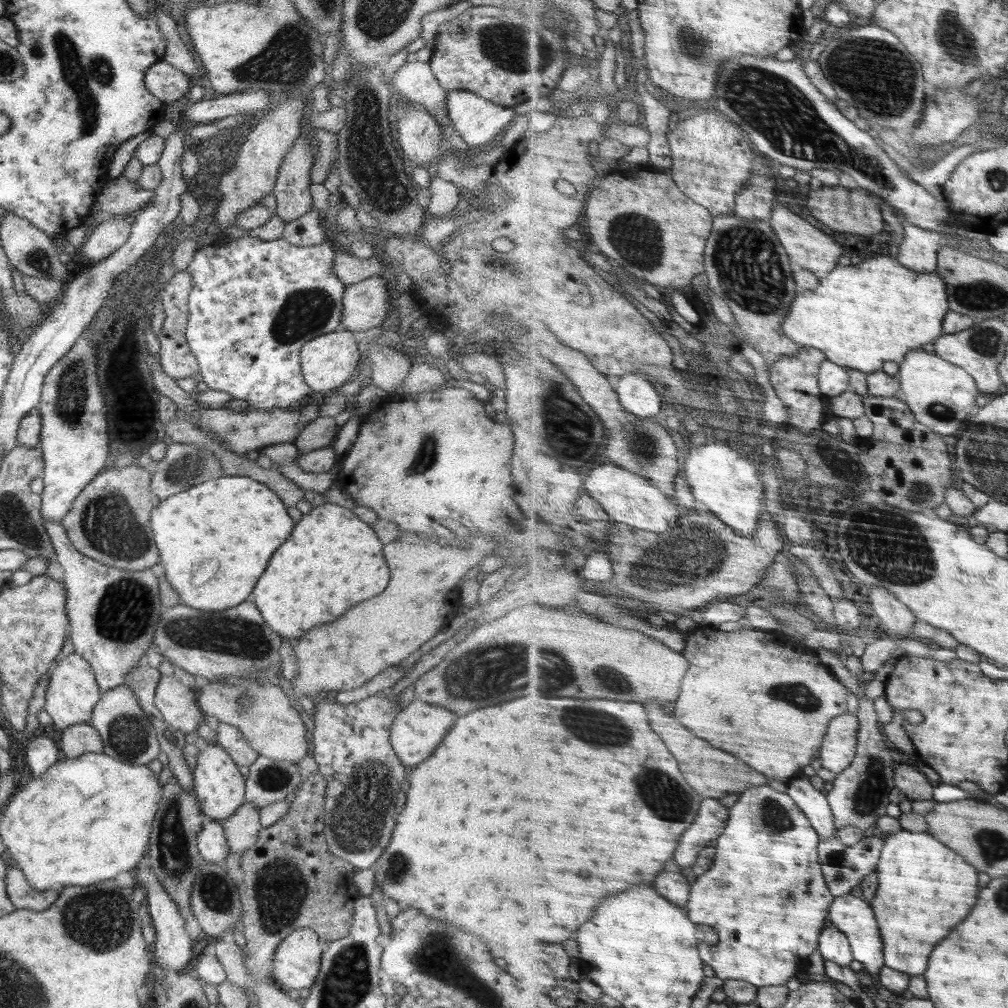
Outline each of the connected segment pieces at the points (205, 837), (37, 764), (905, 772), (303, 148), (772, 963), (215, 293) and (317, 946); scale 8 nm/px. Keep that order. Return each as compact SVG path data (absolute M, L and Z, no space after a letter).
M209 820L206 823L203 824L196 837L200 856L204 861L224 864L230 848L224 836L223 824L216 820Z
M36 734L34 740L26 748L28 766L32 770L32 775L36 778L44 774L46 770L49 770L62 757L54 740L43 734Z
M905 763L896 764L895 771L897 788L904 790L910 799L914 801L934 799L934 782L930 782L926 774Z
M300 135L297 139L294 139L294 145L290 147L290 151L282 159L273 195L276 196L277 202L274 214L279 215L284 222L296 220L315 208L309 191L309 186L311 185L311 168L315 154L310 153L310 149L308 140Z
M767 785L743 792L731 808L729 823L718 838L720 856L716 856L716 864L692 885L688 903L690 919L696 924L714 927L719 934L716 945L701 942L702 958L724 981L744 979L759 987L785 985L792 976L799 974L786 972L786 966L798 966L800 960L811 958L810 954L820 948L822 933L830 926L830 907L834 906L837 898L830 891L822 868L819 852L821 833L789 792L778 792Z
M247 234L242 238L230 240L229 243L219 247L214 247L213 245L201 246L195 252L194 258L188 264L186 271L190 276L192 287L187 303L189 316L185 338L190 351L197 358L202 380L206 382L209 389L228 392L232 398L248 402L251 405L251 410L288 409L298 400L305 401L304 405L308 405L308 400L314 392L310 390L302 376L299 356L301 347L318 336L329 334L341 328L345 285L338 280L333 272L335 250L326 242L307 247L294 246L294 244L284 240L283 237L264 241L259 237Z
M312 928L291 932L274 951L273 977L282 989L310 988L318 976L324 943Z

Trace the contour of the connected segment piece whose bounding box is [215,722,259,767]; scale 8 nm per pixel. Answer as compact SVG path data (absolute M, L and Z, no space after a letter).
M220 722L215 740L237 766L250 767L259 758L258 752L250 747L244 735L231 724Z

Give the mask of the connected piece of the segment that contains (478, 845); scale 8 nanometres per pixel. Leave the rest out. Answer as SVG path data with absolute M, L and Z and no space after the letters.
M526 696L490 708L478 708L462 718L456 718L432 756L412 770L406 804L396 816L398 828L394 828L390 844L371 866L376 878L375 890L381 890L385 900L394 900L402 908L414 908L428 918L454 924L456 928L462 928L464 932L470 932L486 942L498 940L502 944L502 940L506 940L518 924L526 926L526 934L532 934L532 940L538 940L538 934L544 942L576 940L580 926L590 920L602 898L632 886L636 888L636 884L654 887L658 875L666 868L666 862L674 856L678 842L682 842L680 838L686 835L686 830L690 830L700 816L705 797L689 784L679 761L664 742L652 730L646 708L640 702L620 702L608 698L580 700Z

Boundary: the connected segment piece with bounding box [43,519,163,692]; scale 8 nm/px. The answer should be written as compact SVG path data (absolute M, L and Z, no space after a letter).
M44 519L58 564L64 568L66 614L74 650L90 664L100 692L125 684L132 667L146 661L163 605L158 580L150 569L118 570L83 556L66 534L61 521Z

